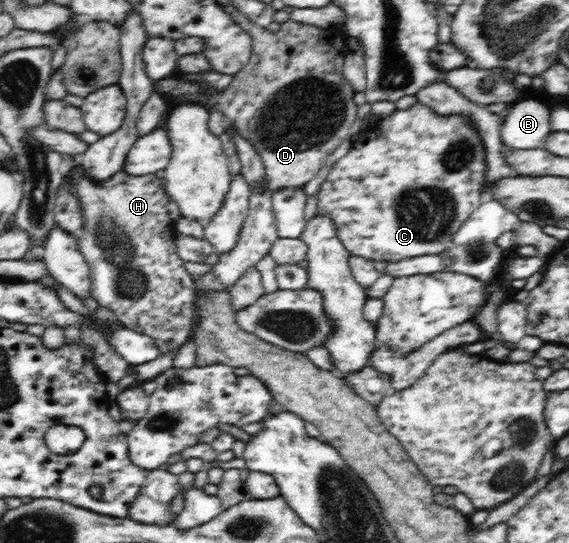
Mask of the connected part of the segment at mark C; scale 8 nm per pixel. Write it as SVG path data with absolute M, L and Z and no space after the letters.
M419 102L406 110L396 109L384 119L369 119L369 124L362 128L365 137L355 142L348 153L338 159L329 171L325 181L321 184L317 200L317 213L328 214L335 230L337 238L344 244L347 251L353 256L362 256L367 260L393 262L411 258L415 256L425 256L425 254L443 254L445 251L455 246L452 242L454 232L479 208L481 205L481 192L485 190L485 145L481 141L479 131L469 123L465 115L452 114L443 116L436 113L431 107Z

